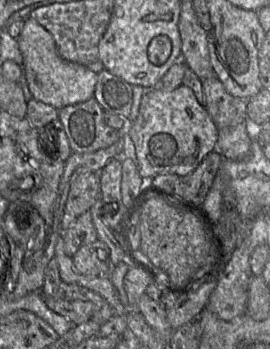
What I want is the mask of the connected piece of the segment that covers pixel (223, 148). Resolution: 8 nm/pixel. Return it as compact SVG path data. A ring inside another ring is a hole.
M241 123L233 129L220 129L214 151L224 159L241 160L250 153L251 139L246 123Z

